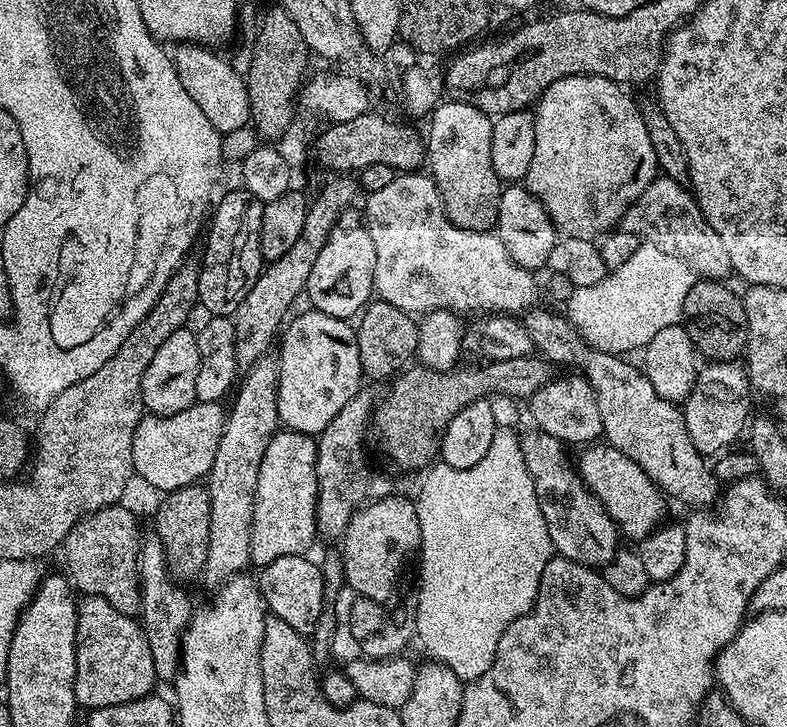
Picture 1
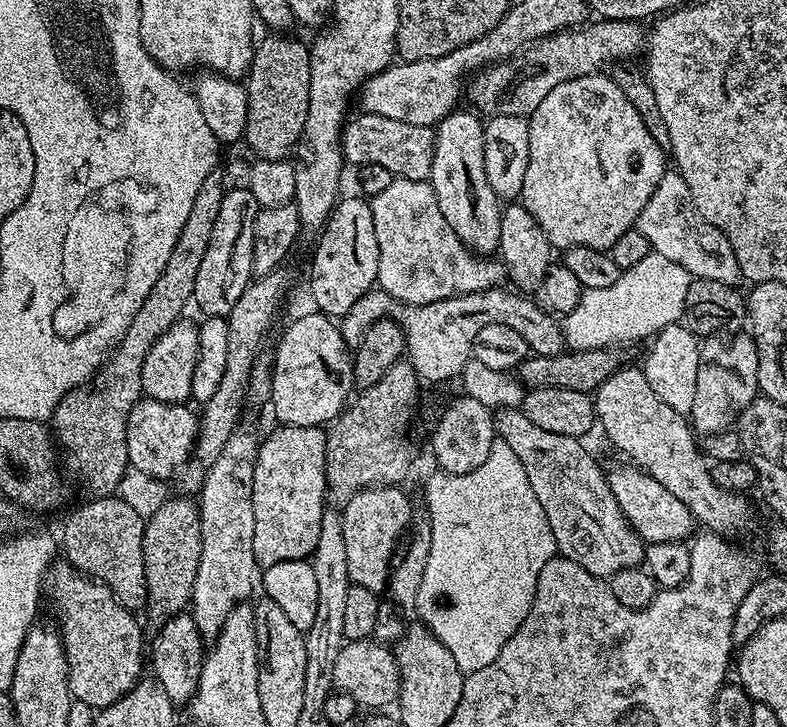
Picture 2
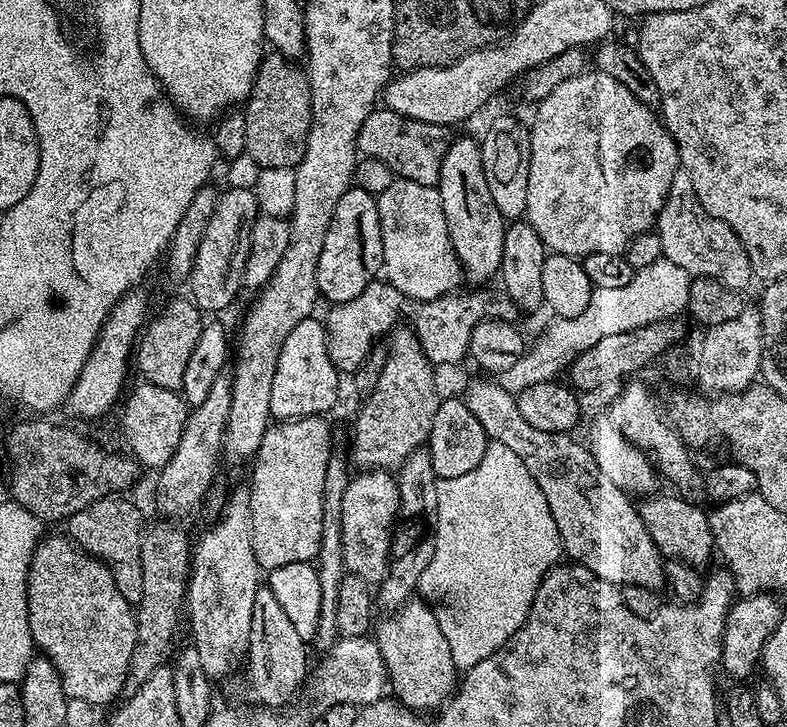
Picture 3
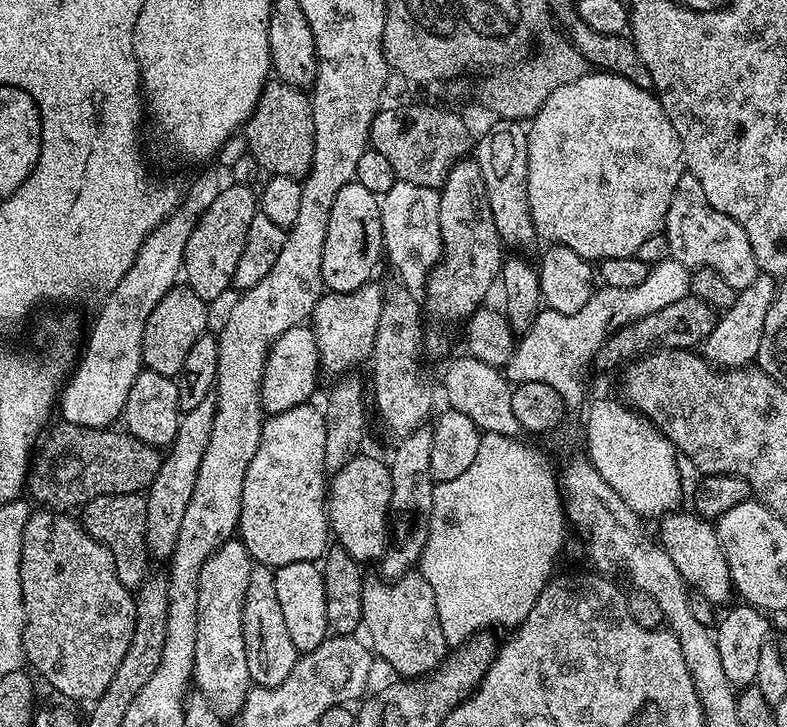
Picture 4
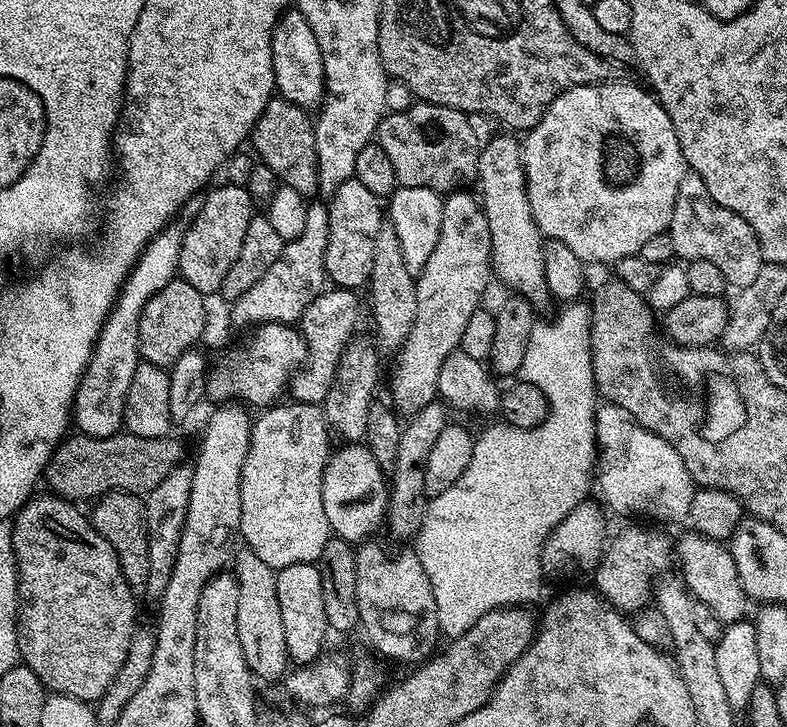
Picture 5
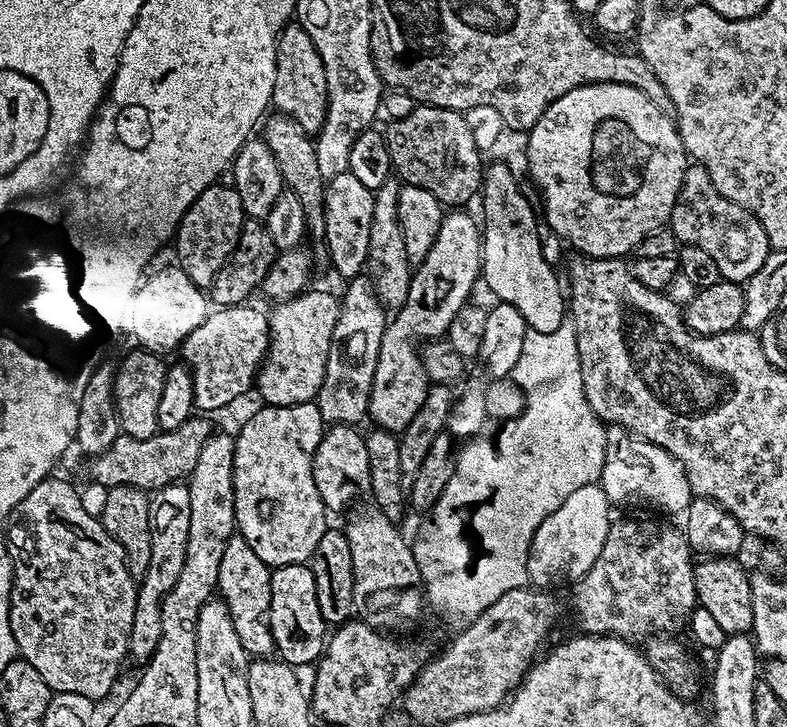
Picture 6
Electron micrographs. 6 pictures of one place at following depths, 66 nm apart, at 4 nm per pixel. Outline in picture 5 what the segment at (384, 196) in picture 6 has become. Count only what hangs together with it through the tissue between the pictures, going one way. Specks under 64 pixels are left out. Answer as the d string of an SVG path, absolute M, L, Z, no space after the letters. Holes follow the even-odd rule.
M381 223L378 238L374 241L374 266L370 266L370 278L366 292L372 295L372 320L376 323L375 343L384 354L395 353L402 346L406 334L410 334L410 326L414 324L414 314L418 308L416 293L416 276L402 262L402 248L398 246L398 234L394 234L394 226Z

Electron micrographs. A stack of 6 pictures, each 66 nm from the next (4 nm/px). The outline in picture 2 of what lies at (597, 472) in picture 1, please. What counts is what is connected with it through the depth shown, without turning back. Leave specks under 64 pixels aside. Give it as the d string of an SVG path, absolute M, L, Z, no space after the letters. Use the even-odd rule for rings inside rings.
M627 466L607 473L608 485L618 498L618 506L628 520L628 525L640 535L645 545L671 540L687 541L697 531L698 521L685 504L675 494L670 494L662 482L654 482L641 468Z

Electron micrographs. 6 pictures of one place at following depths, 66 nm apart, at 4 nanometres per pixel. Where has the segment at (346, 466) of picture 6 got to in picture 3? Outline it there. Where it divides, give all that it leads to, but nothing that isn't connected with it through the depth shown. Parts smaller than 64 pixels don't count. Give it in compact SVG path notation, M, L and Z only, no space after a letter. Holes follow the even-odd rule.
M360 470L349 479L346 494L342 494L344 567L369 586L379 585L388 572L388 561L392 555L392 534L399 511L398 486L391 471Z

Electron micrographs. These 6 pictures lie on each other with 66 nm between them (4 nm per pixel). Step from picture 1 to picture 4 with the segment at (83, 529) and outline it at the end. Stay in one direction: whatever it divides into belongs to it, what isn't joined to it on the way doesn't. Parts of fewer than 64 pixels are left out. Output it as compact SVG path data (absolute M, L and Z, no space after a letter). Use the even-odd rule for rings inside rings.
M110 493L94 498L85 504L78 519L84 528L110 554L114 554L114 566L122 586L130 590L139 589L149 575L150 557L146 546L146 506L147 499L141 493Z

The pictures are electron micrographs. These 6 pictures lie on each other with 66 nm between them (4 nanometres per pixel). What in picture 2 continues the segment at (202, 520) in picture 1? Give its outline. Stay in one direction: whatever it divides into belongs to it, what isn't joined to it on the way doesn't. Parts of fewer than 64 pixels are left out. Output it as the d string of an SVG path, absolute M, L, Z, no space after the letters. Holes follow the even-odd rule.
M176 494L150 514L144 522L142 554L148 591L146 613L153 625L159 626L183 613L192 603L194 578L198 578L198 562L202 558L202 526L197 501Z

